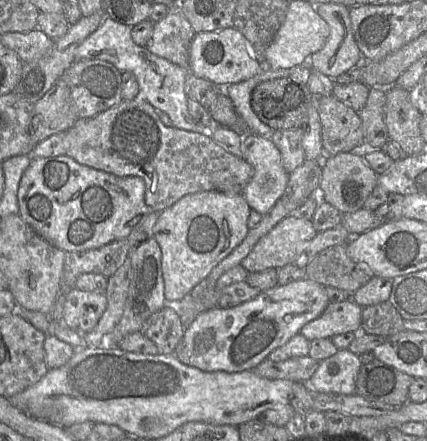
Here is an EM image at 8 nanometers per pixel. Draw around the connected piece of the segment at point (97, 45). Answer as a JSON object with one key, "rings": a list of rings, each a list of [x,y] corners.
{"rings":[[[106,17],[100,26],[76,49],[75,61],[100,59],[110,62],[121,73],[133,73],[139,84],[140,98],[150,103],[156,111],[165,112],[171,119],[174,128],[208,134],[209,129],[195,121],[188,110],[185,80],[191,73],[190,69],[173,64],[151,53],[146,47],[137,45],[131,37],[132,27]]]}

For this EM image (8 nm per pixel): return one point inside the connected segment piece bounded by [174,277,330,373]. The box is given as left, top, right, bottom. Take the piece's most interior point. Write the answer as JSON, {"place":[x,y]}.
{"place":[233,340]}

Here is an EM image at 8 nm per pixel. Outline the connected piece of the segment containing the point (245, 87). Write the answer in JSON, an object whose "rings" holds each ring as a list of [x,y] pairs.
{"rings":[[[291,69],[263,70],[248,80],[224,87],[225,93],[231,99],[235,111],[244,122],[248,133],[272,138],[275,130],[263,123],[252,109],[252,92],[259,83],[266,80],[289,77],[290,72]]]}

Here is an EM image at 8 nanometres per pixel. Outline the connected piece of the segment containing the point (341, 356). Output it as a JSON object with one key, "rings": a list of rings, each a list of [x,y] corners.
{"rings":[[[348,348],[320,361],[315,373],[308,381],[313,393],[356,393],[356,379],[362,363],[359,355]]]}

